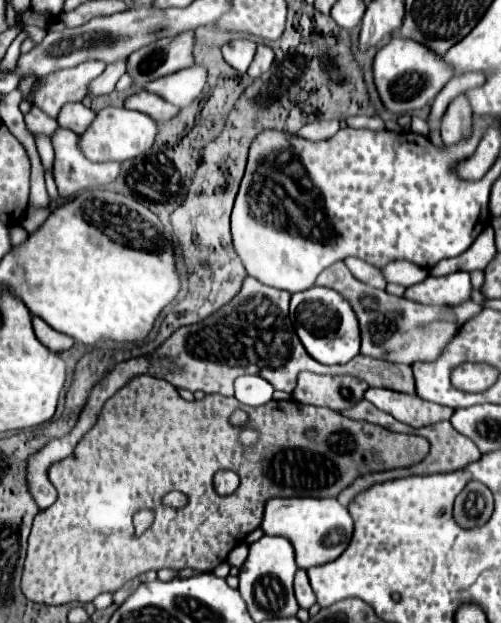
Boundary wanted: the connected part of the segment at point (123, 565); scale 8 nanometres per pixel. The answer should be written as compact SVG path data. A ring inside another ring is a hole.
M137 376L133 378L127 386L123 386L113 398L107 400L107 404L103 406L103 412L95 424L95 428L91 428L91 432L87 432L87 436L83 436L83 440L79 442L77 450L75 450L75 456L69 460L61 460L61 462L55 462L51 468L49 468L49 480L53 482L53 486L57 488L59 496L57 496L57 502L53 506L49 506L47 510L41 510L35 520L33 520L33 528L31 528L31 534L29 534L29 548L27 548L27 558L25 558L25 570L23 570L23 580L21 580L21 590L23 594L31 600L31 602L39 602L39 604L53 604L53 606L59 606L59 604L69 604L69 602L91 602L95 600L95 596L103 594L103 592L115 592L119 590L123 584L127 584L129 580L149 572L149 570L161 570L161 568L171 568L171 570L185 570L185 568L191 568L191 570L199 570L199 572L213 572L221 562L227 560L227 554L239 546L243 542L243 538L253 532L255 528L261 526L261 520L263 520L263 508L265 508L265 502L269 498L275 498L275 496L317 496L317 498L327 498L327 496L339 496L339 492L343 492L347 486L351 486L359 476L365 476L365 474L371 474L371 472L381 472L381 470L393 470L393 468L407 468L407 466L413 466L413 464L419 464L431 450L431 444L423 438L423 436L417 436L417 434L397 434L397 432L391 432L383 426L377 426L377 424L369 424L365 420L351 420L347 416L343 416L341 412L335 412L331 408L313 408L313 406L305 406L305 404L299 404L295 400L271 400L269 404L263 404L263 406L257 406L257 408L251 408L251 406L245 406L245 404L239 404L237 398L225 398L221 394L209 394L205 396L203 400L193 400L193 402L187 402L179 396L177 388L165 380L159 380L159 378L153 378L153 376ZM235 408L241 408L249 414L249 422L245 428L249 430L255 430L259 432L259 440L251 446L243 446L239 442L239 434L243 428L235 428L229 424L229 414L235 410ZM307 428L315 428L317 430L317 436L313 440L307 440L303 436L303 432ZM217 470L233 470L235 474L239 474L241 478L241 484L239 488L229 494L229 496L219 496L213 488L213 474ZM171 490L179 490L183 494L189 496L189 504L181 510L175 510L175 508L167 508L161 504L161 498L171 492ZM141 508L151 508L155 510L155 522L151 524L149 530L143 532L141 538L135 536L135 528L133 528L133 514Z

